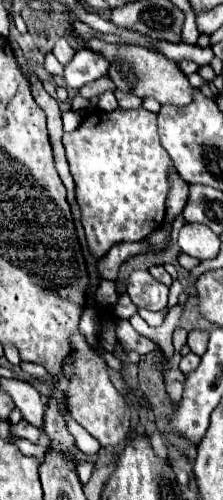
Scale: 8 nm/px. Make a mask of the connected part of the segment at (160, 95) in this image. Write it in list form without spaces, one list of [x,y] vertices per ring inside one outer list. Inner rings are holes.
[[[92,40],[88,48],[102,52],[110,60],[110,78],[116,84],[118,90],[122,92],[132,92],[140,98],[152,96],[160,104],[176,104],[176,106],[186,106],[194,98],[194,90],[186,78],[186,74],[178,68],[178,64],[158,52],[150,52],[142,46],[112,46],[100,40]]]

